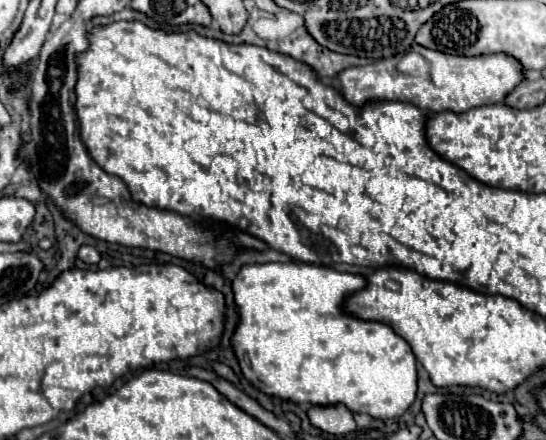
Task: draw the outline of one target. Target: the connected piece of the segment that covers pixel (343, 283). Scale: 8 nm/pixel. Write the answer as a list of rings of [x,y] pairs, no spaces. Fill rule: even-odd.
[[[262,263],[262,265],[244,265],[238,275],[232,281],[232,293],[234,293],[234,303],[238,307],[240,319],[236,323],[234,335],[230,337],[234,355],[238,359],[238,365],[242,369],[242,375],[262,393],[270,395],[270,397],[278,397],[278,399],[286,399],[292,403],[310,403],[310,405],[320,405],[320,407],[328,407],[328,405],[344,405],[348,411],[352,413],[362,413],[362,415],[370,415],[372,419],[394,419],[400,417],[416,399],[416,357],[410,349],[410,345],[396,335],[388,325],[384,323],[376,323],[376,321],[360,321],[348,313],[342,311],[342,301],[346,295],[362,289],[366,285],[362,275],[354,275],[354,273],[342,273],[342,271],[334,271],[330,267],[318,267],[318,265],[310,265],[310,263]]]

